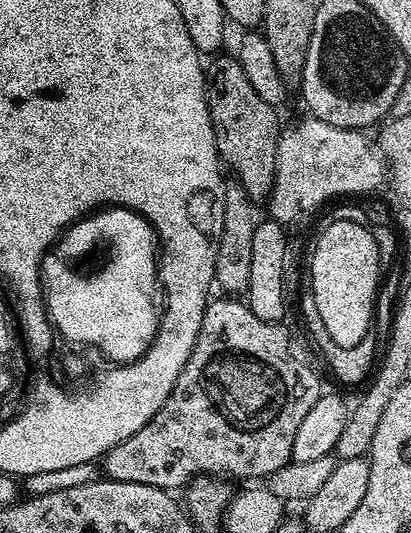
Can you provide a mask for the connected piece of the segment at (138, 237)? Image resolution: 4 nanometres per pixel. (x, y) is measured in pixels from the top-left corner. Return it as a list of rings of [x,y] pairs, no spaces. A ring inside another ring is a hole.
[[[113,206],[113,215],[97,215],[97,219],[89,219],[89,223],[81,221],[77,231],[69,231],[69,239],[61,243],[61,251],[45,263],[45,279],[49,279],[49,311],[53,311],[53,319],[57,319],[57,327],[65,332],[70,345],[86,343],[89,347],[98,347],[113,365],[134,363],[149,348],[157,332],[159,307],[153,304],[153,294],[159,291],[159,240],[149,220],[138,211],[130,211],[127,207]],[[97,239],[109,239],[109,267],[101,271],[101,275],[93,275],[93,279],[81,279],[81,275],[73,275],[69,271],[69,263],[65,263],[65,255],[81,255],[81,251],[89,251]]]

